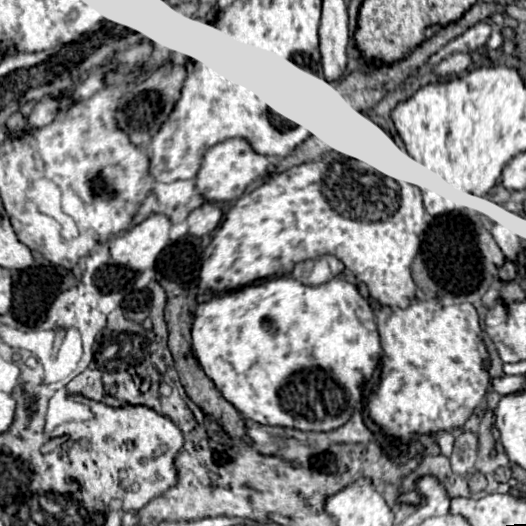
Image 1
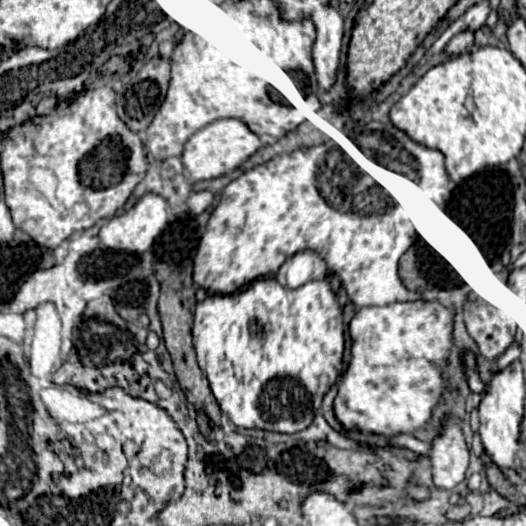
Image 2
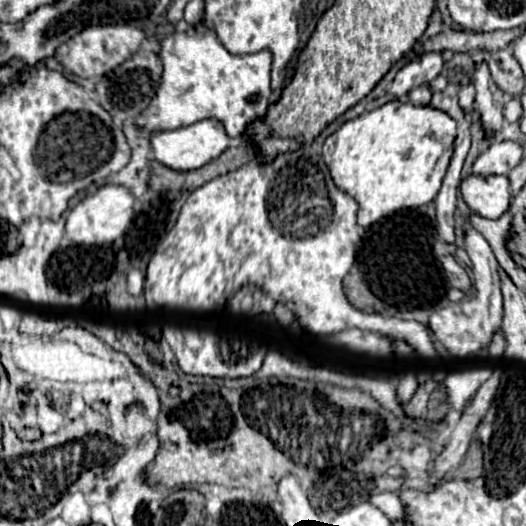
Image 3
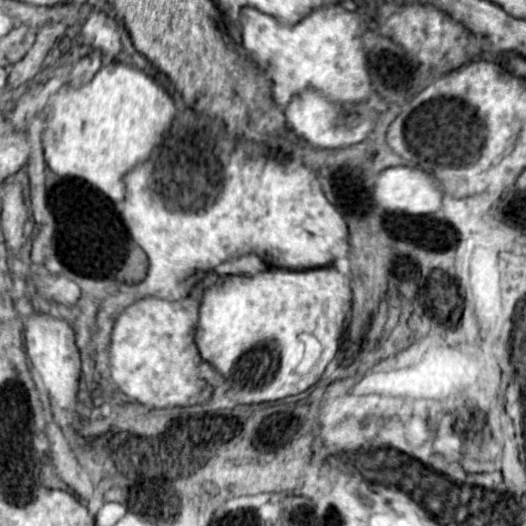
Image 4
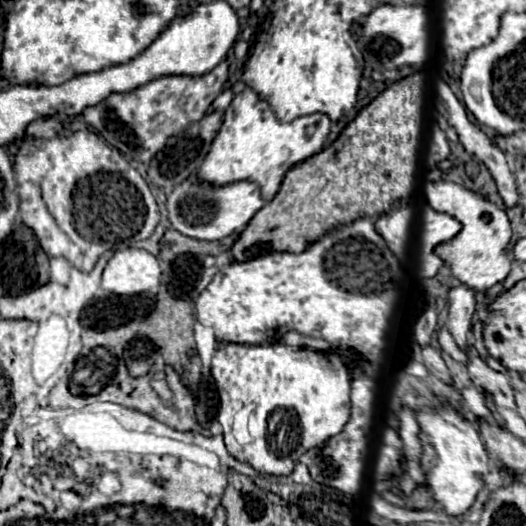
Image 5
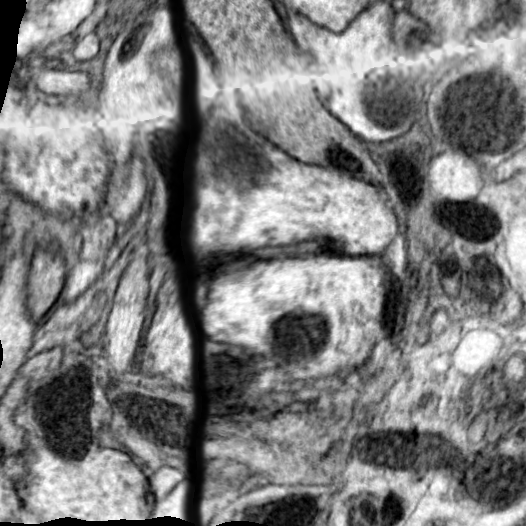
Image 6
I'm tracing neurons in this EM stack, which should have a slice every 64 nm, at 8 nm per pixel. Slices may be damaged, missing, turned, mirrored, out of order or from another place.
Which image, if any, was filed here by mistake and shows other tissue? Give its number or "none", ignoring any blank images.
none

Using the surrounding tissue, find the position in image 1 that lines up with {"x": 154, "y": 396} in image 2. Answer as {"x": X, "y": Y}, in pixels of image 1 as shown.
{"x": 156, "y": 392}

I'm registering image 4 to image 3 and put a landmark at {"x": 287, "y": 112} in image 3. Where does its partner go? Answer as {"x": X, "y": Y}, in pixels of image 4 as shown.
{"x": 218, "y": 64}

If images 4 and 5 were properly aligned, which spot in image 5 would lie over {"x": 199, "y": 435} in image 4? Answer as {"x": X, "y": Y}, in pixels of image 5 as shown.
{"x": 325, "y": 519}

